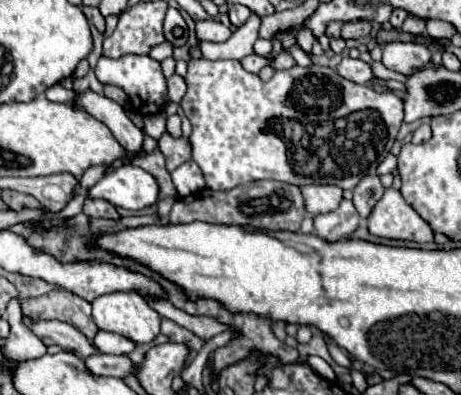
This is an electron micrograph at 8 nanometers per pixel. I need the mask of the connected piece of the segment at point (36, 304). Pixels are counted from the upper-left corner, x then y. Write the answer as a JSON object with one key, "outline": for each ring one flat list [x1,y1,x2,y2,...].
{"outline":[[56,288,40,298,20,300,22,302,22,314,30,316,34,320,62,320,78,328,88,340,92,340,98,332,98,326,94,324,90,316,90,304,72,292,66,292,62,288]]}

